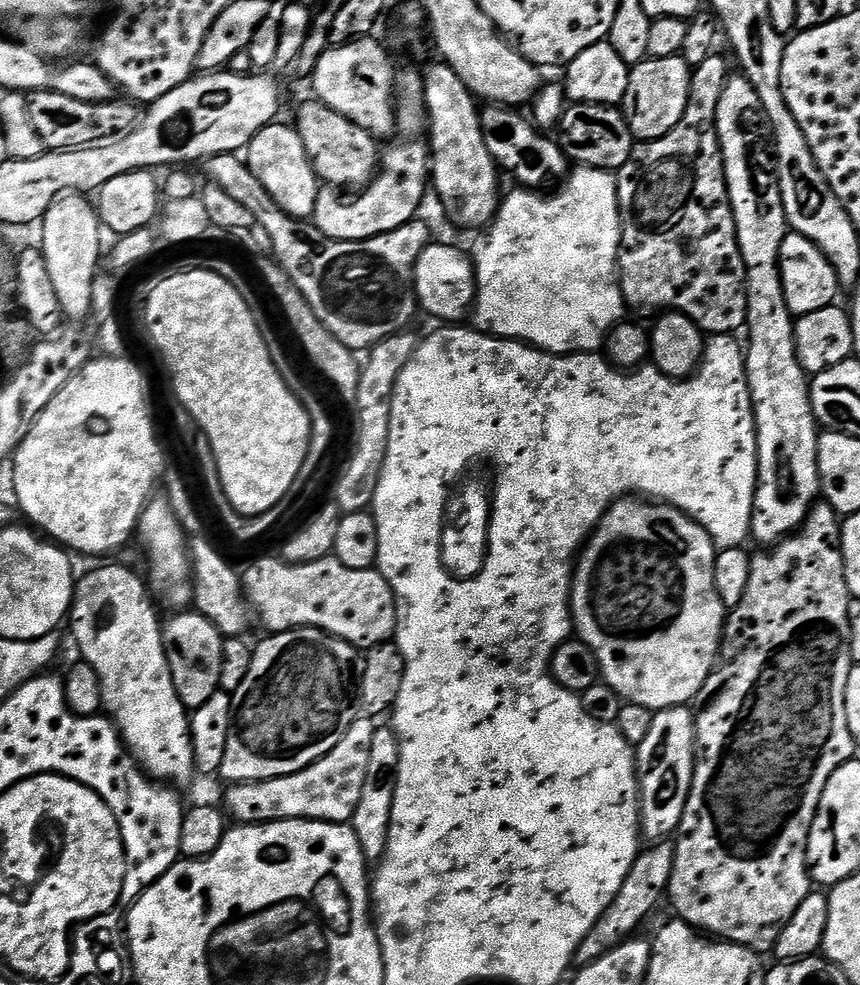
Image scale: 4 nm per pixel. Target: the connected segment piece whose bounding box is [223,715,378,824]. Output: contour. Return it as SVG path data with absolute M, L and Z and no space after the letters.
M357 715L342 742L321 760L282 778L231 785L224 796L227 815L240 824L268 824L272 820L325 820L327 824L351 821L358 798L362 798L362 782L366 782L366 765L370 763L370 742L377 727L373 717Z

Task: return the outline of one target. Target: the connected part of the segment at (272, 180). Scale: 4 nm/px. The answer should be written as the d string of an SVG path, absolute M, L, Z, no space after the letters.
M291 123L267 124L258 135L248 143L246 149L246 167L255 176L256 181L274 198L282 211L298 220L308 220L316 211L316 199L322 184L312 169L306 146Z

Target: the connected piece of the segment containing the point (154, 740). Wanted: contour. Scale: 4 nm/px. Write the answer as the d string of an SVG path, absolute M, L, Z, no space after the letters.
M105 563L99 568L85 571L79 577L76 586L76 595L72 597L72 611L70 613L70 624L72 620L72 636L76 639L76 644L80 647L83 663L90 665L98 674L98 682L102 690L102 708L109 720L116 725L116 731L120 733L120 739L124 741L127 749L132 754L133 760L157 782L163 782L169 786L181 786L180 784L188 784L192 780L192 776L197 775L196 759L194 758L194 750L192 749L192 729L190 727L190 712L184 707L184 704L178 698L178 694L174 690L174 678L170 674L170 666L168 659L164 653L164 633L162 631L161 617L156 617L158 613L157 605L154 603L153 597L150 595L149 589L146 587L145 581L140 580L128 568L123 568L120 564Z

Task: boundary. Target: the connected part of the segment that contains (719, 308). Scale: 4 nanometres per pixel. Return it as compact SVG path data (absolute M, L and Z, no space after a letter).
M711 54L702 64L693 69L690 86L690 98L687 99L686 113L682 121L670 132L657 140L640 142L635 145L629 160L618 171L616 176L616 189L618 190L618 202L620 203L620 258L618 261L618 279L620 289L624 295L624 303L632 308L660 308L659 310L671 310L680 312L686 318L690 318L699 326L705 334L713 332L716 336L724 336L727 332L736 332L745 327L748 318L748 299L744 289L744 263L742 254L738 250L737 226L734 222L730 202L728 183L725 178L725 164L721 157L720 143L717 138L717 106L725 88L725 82L730 75L725 60L718 54Z

